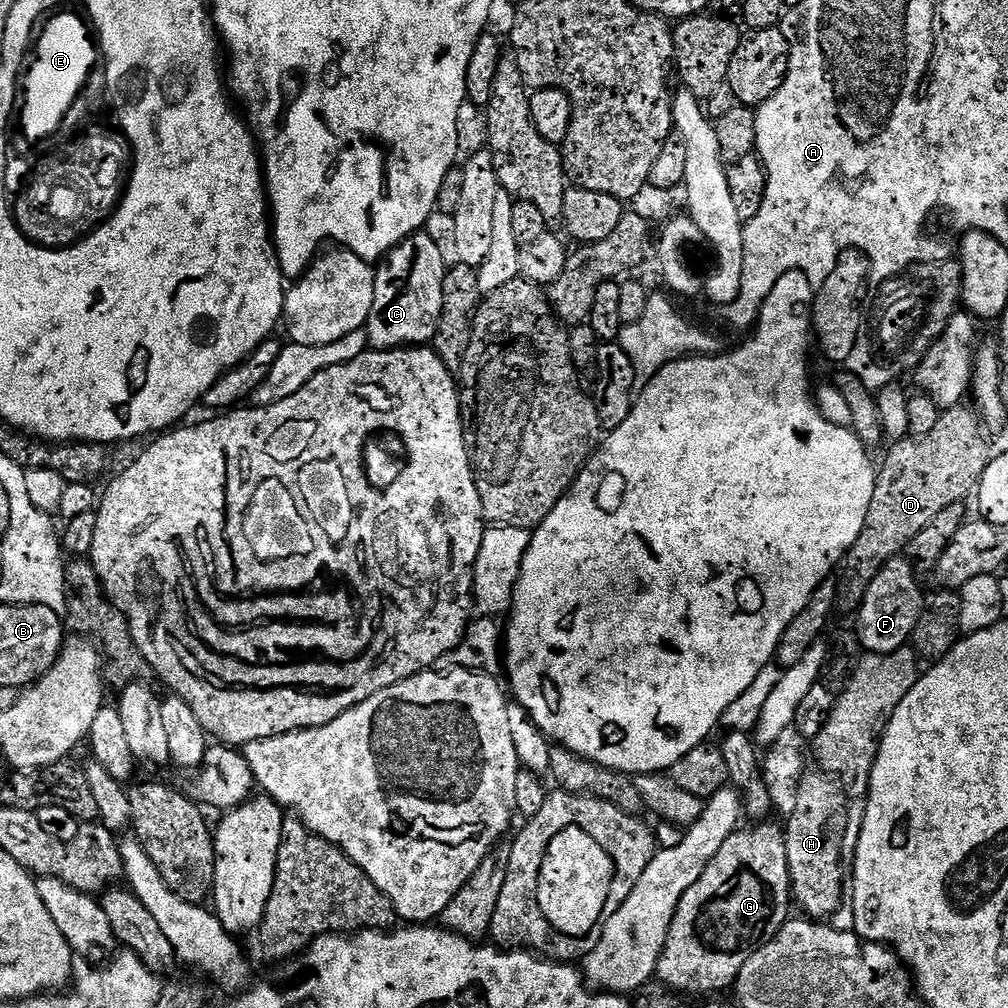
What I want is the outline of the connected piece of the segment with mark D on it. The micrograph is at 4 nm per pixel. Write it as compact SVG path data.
M964 407L943 409L930 434L897 440L889 447L892 449L885 454L884 465L879 465L876 474L874 498L870 498L870 510L866 510L866 526L862 526L858 542L854 542L852 549L844 555L844 559L838 565L836 608L839 611L855 613L870 582L878 574L878 570L882 570L884 563L899 557L907 549L914 534L924 530L934 520L935 515L941 510L946 510L946 506L961 503L965 499L963 496L968 491L969 495L979 485L990 459L988 440L984 437L985 429L978 423L973 409Z

